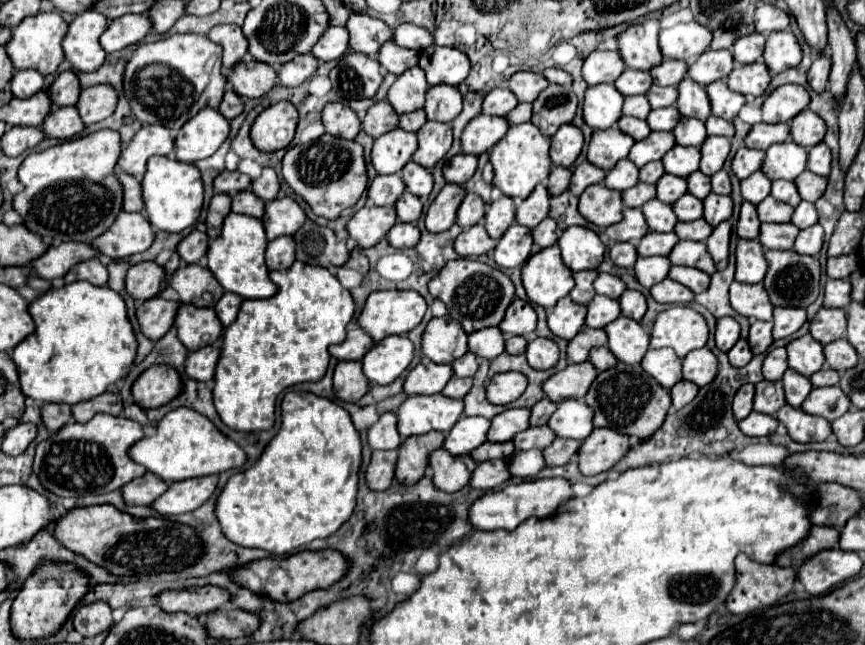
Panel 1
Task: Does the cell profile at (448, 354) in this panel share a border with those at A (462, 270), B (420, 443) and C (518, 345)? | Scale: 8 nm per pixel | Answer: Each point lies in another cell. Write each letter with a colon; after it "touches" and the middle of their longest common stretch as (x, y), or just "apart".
A: touches (459, 322)
B: apart
C: apart

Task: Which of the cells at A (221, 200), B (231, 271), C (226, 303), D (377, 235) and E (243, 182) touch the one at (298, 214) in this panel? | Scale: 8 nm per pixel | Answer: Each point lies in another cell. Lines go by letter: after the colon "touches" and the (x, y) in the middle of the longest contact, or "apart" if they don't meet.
A: apart
B: touches (265, 230)
C: apart
D: apart
E: apart

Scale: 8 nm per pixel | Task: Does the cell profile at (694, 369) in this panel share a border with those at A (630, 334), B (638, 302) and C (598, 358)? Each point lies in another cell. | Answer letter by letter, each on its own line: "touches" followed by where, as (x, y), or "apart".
A: apart
B: apart
C: apart

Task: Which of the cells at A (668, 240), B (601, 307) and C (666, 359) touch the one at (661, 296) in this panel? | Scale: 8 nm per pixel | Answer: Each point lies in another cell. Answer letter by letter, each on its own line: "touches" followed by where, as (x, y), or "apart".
A: apart
B: apart
C: apart

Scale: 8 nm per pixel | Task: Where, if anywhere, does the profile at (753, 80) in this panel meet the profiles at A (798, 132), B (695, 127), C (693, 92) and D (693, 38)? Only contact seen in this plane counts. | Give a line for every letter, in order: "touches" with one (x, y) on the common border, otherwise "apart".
A: apart
B: apart
C: apart
D: apart

